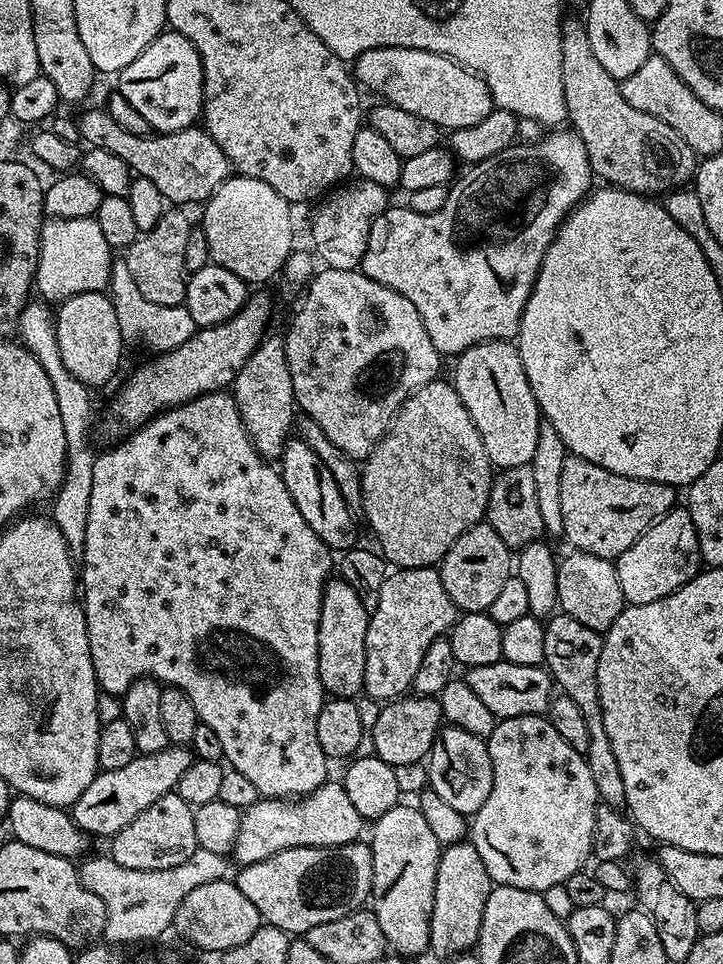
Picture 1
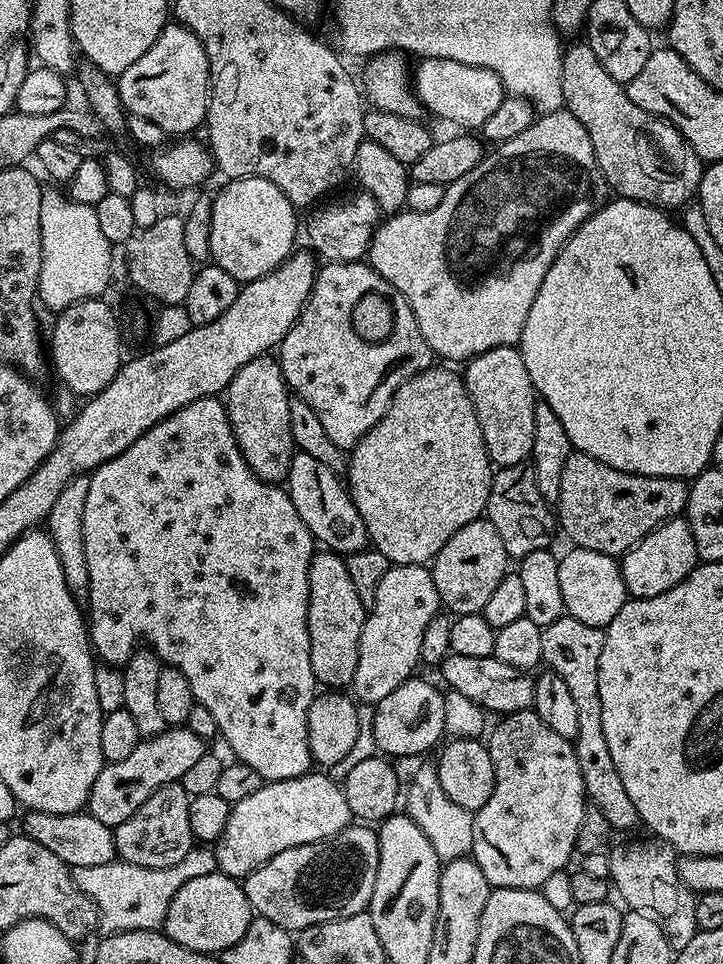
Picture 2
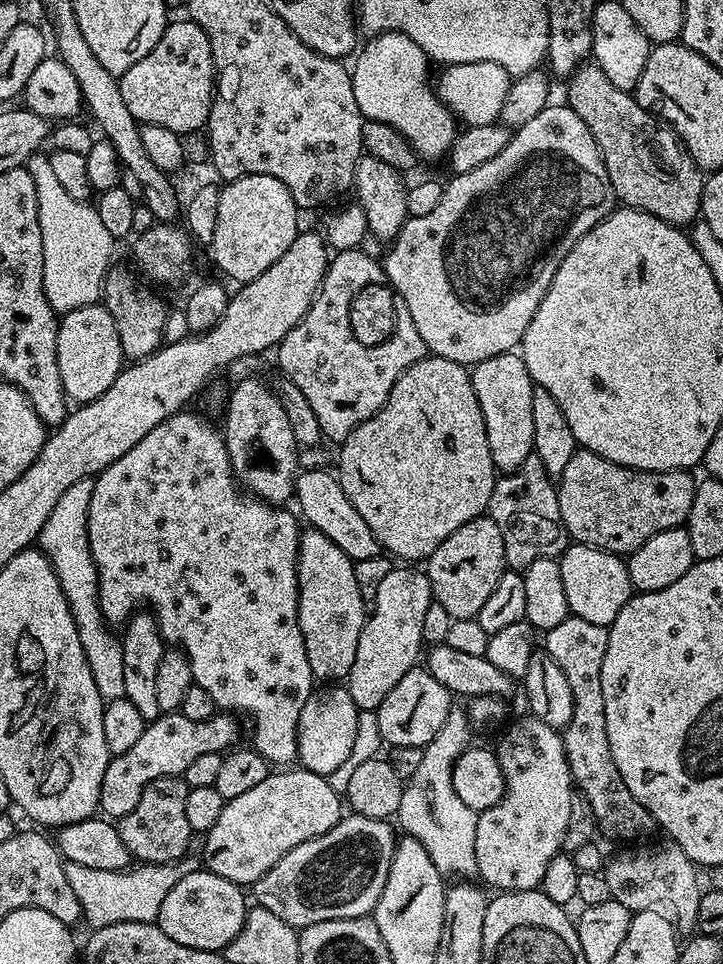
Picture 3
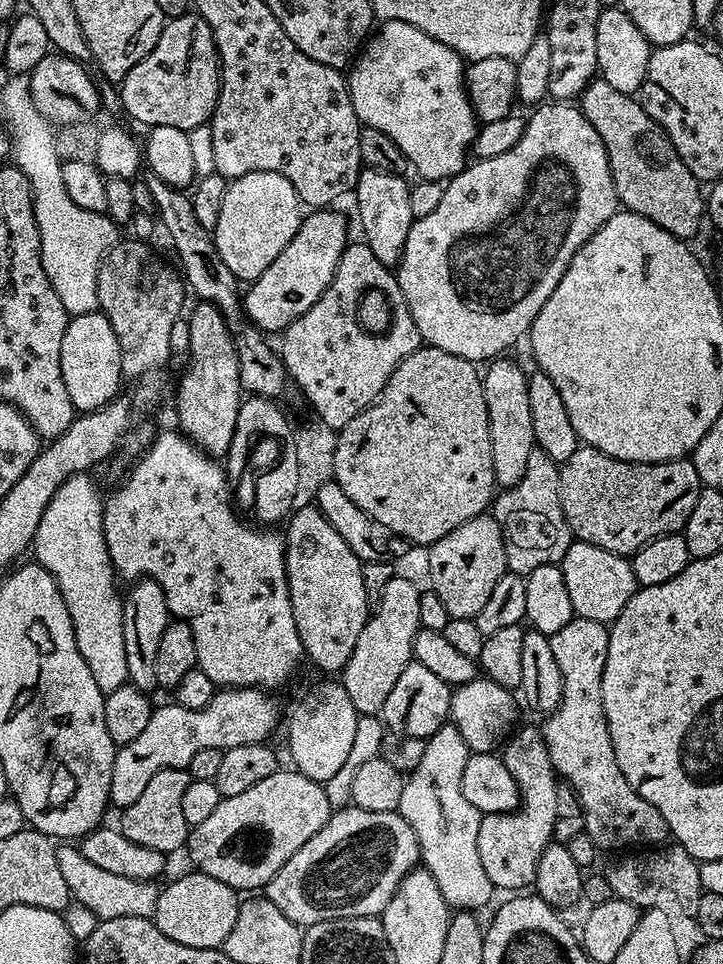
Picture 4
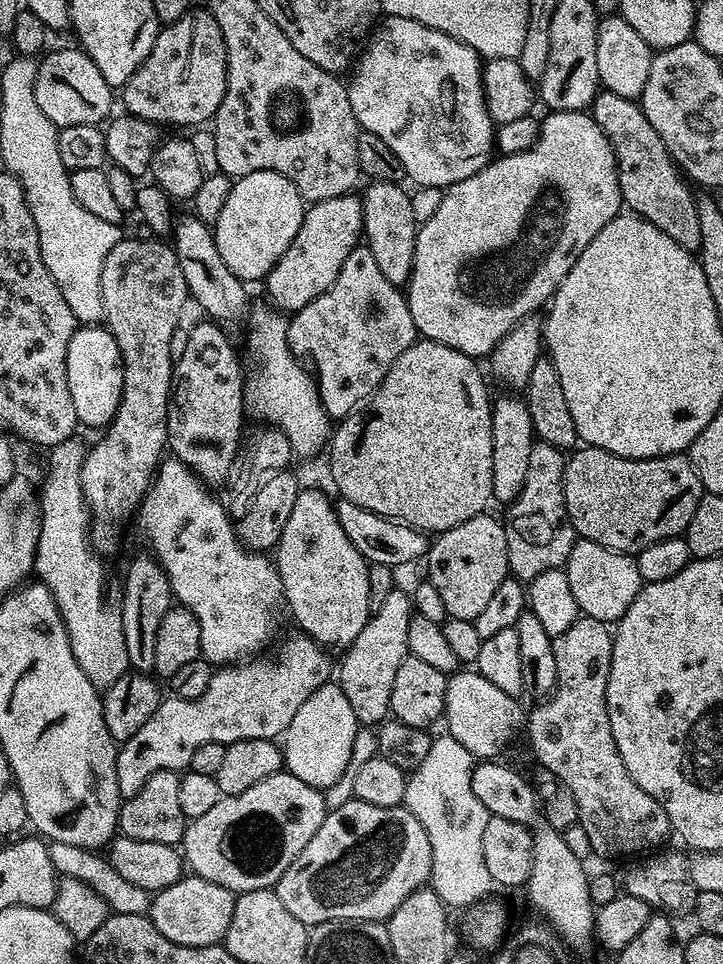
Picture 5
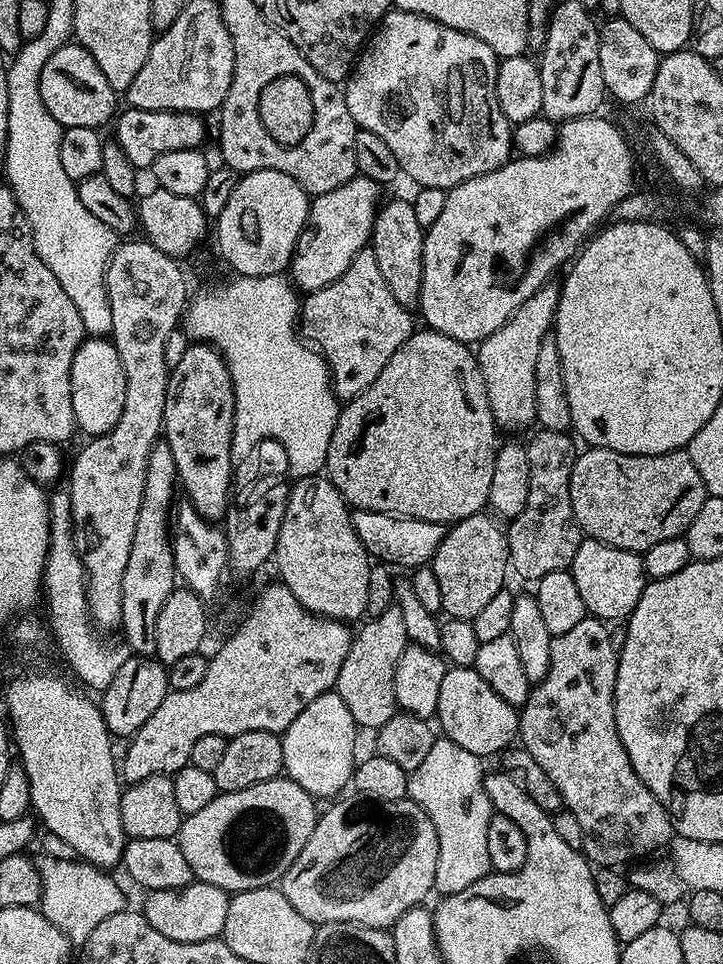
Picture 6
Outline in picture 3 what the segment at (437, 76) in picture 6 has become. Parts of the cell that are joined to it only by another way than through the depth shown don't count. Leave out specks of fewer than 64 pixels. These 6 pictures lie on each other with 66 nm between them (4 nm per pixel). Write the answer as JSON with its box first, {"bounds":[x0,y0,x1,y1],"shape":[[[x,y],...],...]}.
{"bounds":[350,32,458,160],"shape":[[[381,32],[369,40],[372,41],[355,53],[356,65],[350,68],[360,113],[365,120],[394,126],[410,142],[417,157],[425,156],[428,160],[447,157],[458,135],[458,121],[441,102],[433,81],[432,84],[428,81],[430,57],[414,38],[406,38],[401,32]]]}

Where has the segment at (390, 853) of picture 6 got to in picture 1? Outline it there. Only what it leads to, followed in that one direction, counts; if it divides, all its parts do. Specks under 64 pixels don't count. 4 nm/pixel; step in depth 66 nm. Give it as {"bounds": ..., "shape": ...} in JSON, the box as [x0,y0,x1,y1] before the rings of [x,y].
{"bounds":[234,842,372,934],"shape":[[[364,842],[337,848],[287,848],[239,871],[234,883],[254,902],[261,921],[289,934],[307,934],[322,922],[363,909],[372,895],[372,849]]]}

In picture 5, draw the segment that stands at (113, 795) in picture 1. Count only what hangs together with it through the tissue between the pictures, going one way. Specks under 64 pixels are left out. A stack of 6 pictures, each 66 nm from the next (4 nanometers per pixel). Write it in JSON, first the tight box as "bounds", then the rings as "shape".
{"bounds":[116,634,334,798],"shape":[[[303,634],[295,635],[281,642],[280,653],[277,654],[276,660],[256,658],[251,662],[217,667],[210,678],[210,686],[206,686],[206,690],[198,698],[193,700],[161,699],[158,710],[154,710],[146,726],[142,726],[142,730],[138,730],[134,738],[125,740],[119,745],[116,754],[116,777],[121,797],[127,798],[138,794],[146,778],[150,778],[150,774],[158,770],[180,772],[187,769],[190,758],[194,758],[194,750],[198,746],[206,746],[206,742],[218,742],[227,746],[246,738],[276,740],[283,737],[294,714],[298,714],[302,702],[306,702],[306,698],[310,698],[310,694],[318,690],[318,686],[329,683],[331,676],[328,675],[331,672],[333,675],[334,672],[334,660],[332,664],[331,658],[328,657],[331,655],[321,645]]]}

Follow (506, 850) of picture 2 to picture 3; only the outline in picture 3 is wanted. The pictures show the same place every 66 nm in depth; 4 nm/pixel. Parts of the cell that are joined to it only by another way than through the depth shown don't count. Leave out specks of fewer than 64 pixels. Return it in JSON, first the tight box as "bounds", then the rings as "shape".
{"bounds":[474,714,574,892],"shape":[[[524,714],[521,720],[510,724],[503,729],[504,737],[494,744],[498,766],[504,771],[504,797],[477,815],[478,830],[474,834],[474,854],[479,879],[484,879],[483,883],[489,889],[492,887],[496,888],[492,890],[505,892],[525,892],[531,888],[539,889],[543,885],[550,862],[561,855],[566,826],[570,822],[574,803],[574,781],[564,750],[564,737],[557,729],[546,726],[546,722],[531,714]]]}

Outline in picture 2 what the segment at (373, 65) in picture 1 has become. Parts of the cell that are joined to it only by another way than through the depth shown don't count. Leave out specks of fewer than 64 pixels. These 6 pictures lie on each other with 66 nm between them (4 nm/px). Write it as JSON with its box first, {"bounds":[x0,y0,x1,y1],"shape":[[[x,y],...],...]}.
{"bounds":[414,58,506,130],"shape":[[[424,58],[414,68],[414,91],[416,99],[425,109],[428,108],[436,116],[457,124],[460,130],[483,129],[486,118],[502,106],[506,95],[502,82],[494,70],[486,70],[482,66],[470,66],[453,60]]]}

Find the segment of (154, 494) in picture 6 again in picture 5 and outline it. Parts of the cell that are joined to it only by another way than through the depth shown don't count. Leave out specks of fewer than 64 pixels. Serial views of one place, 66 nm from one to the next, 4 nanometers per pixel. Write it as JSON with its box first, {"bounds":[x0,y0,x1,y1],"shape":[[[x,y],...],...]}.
{"bounds":[121,555,174,674],"shape":[[[143,555],[129,562],[128,573],[122,581],[121,622],[129,655],[129,669],[148,674],[154,669],[154,642],[158,639],[158,626],[162,626],[162,618],[166,618],[173,608],[174,597],[170,582],[156,557]]]}

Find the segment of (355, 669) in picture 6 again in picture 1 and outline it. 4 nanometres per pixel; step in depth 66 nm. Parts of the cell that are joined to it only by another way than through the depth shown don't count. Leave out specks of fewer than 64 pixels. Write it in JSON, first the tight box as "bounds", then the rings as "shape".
{"bounds":[363,567,458,702],"shape":[[[435,567],[402,568],[388,574],[378,594],[377,608],[368,617],[363,695],[379,702],[405,695],[430,642],[445,635],[457,619],[458,610]]]}

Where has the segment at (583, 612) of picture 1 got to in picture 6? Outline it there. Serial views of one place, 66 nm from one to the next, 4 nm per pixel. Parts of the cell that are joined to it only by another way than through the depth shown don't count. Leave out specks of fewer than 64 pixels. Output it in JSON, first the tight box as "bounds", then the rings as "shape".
{"bounds":[570,538,646,622],"shape":[[[591,538],[581,539],[570,571],[575,584],[578,585],[578,594],[582,594],[582,602],[588,615],[605,622],[627,621],[634,606],[638,606],[638,598],[642,598],[646,583],[644,561],[637,553]]]}

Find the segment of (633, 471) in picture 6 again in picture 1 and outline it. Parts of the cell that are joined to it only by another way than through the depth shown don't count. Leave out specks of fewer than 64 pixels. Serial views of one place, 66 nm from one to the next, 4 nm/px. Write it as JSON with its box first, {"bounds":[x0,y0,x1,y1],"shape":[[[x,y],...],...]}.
{"bounds":[562,455,677,561],"shape":[[[568,455],[562,462],[562,526],[563,539],[572,543],[571,547],[578,552],[594,554],[598,558],[615,561],[622,555],[656,520],[661,520],[666,513],[677,507],[677,489],[671,484],[650,482],[638,478],[626,478],[622,474],[614,474],[602,466],[594,466],[594,462],[586,462],[586,458]]]}

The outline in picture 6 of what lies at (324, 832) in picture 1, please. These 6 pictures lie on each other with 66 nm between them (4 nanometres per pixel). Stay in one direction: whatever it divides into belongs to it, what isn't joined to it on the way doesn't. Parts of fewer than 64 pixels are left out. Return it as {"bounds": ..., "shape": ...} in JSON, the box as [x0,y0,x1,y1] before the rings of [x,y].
{"bounds":[178,778,318,894],"shape":[[[287,778],[258,782],[258,786],[237,792],[220,792],[214,802],[198,810],[198,814],[181,819],[178,843],[199,883],[218,886],[229,894],[266,888],[283,880],[294,858],[302,854],[302,846],[306,846],[318,819],[316,804],[317,801],[309,792],[302,790],[298,782]]]}

